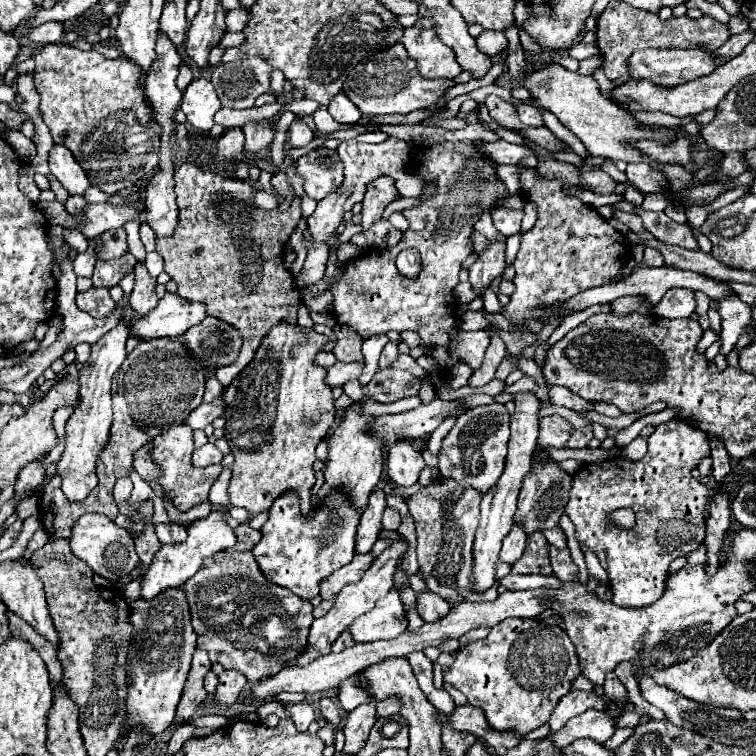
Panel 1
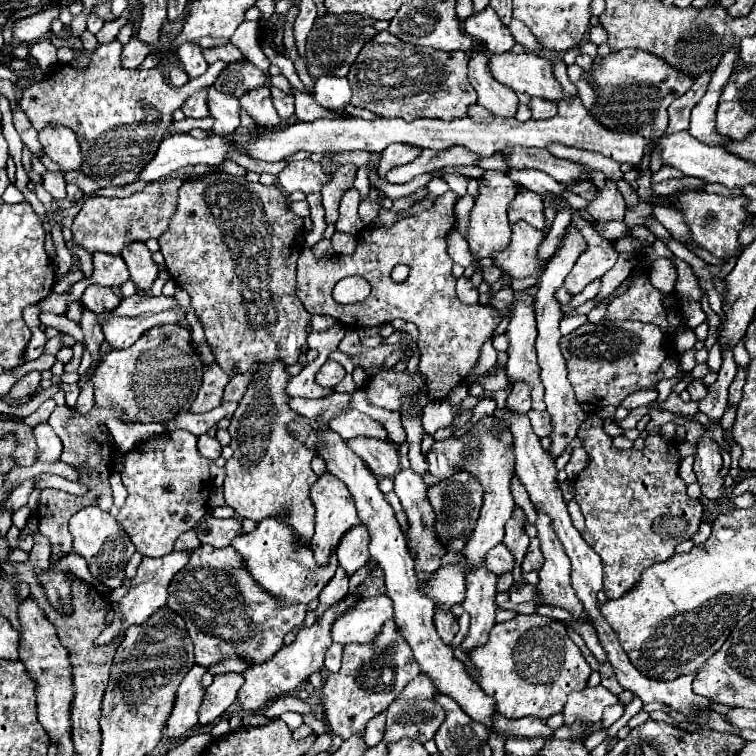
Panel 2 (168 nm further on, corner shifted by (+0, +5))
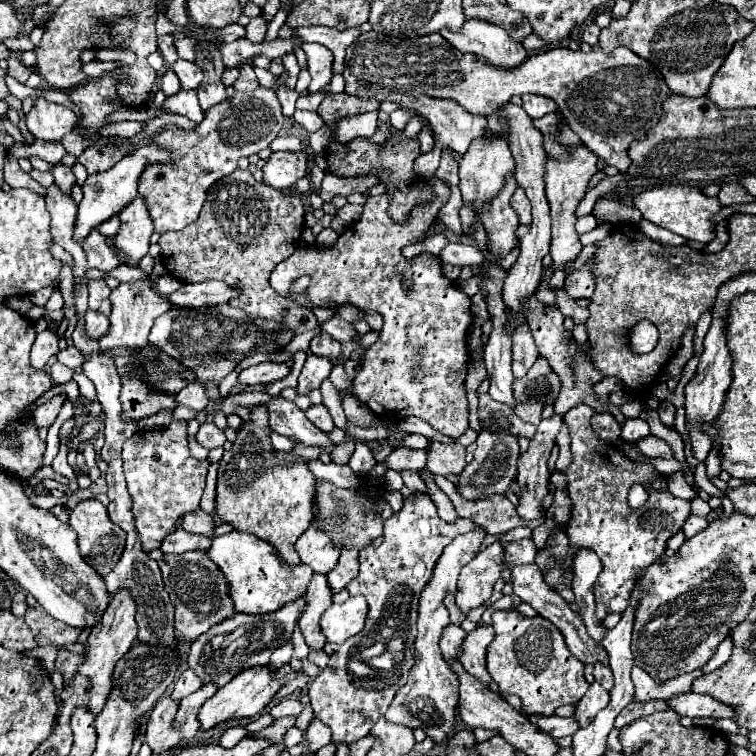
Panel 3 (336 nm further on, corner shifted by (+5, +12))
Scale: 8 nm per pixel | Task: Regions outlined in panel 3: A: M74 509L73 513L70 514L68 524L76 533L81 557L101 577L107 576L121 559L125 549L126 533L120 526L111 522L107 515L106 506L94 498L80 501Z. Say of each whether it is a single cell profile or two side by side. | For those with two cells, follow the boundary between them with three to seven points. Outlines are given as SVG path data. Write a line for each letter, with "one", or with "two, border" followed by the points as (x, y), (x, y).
A: one

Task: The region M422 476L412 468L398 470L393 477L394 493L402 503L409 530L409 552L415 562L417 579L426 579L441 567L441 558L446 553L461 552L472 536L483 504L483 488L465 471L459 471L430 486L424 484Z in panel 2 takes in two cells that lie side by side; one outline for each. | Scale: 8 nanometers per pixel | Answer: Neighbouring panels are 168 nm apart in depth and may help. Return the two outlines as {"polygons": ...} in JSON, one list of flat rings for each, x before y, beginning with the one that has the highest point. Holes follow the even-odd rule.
{"polygons":[[[412,468,398,470,393,477,393,490,398,496,400,503,402,503,404,513,408,517,409,530,406,535,409,539,409,552,411,552,415,562,417,579,420,582,425,582,431,573,441,567,441,558,447,551,445,551,440,540,436,538,436,532,434,532,435,514,428,502,427,485,424,484,422,478]],[[459,471,450,478,442,479,440,483,427,486,427,498,435,514,436,538,440,540,447,553,461,552,478,522,483,504,482,485,470,473]]]}

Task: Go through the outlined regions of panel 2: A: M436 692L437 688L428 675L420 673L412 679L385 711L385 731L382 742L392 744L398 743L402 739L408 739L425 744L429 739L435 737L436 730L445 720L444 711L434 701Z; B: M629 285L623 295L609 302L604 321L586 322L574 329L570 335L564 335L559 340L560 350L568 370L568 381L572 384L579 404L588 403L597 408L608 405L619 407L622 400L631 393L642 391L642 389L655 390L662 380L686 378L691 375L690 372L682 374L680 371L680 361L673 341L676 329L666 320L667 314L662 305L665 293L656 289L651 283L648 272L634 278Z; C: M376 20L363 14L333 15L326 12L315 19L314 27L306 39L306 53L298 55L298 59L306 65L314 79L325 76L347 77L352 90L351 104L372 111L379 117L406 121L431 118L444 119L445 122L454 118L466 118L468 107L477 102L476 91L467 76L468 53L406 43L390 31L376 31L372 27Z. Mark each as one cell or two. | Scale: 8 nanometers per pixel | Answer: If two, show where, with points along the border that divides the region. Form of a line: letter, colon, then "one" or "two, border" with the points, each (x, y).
A: one
B: two, border (604, 318), (609, 320), (630, 319), (653, 322), (672, 336)
C: two, border (378, 34), (374, 35), (355, 56), (350, 64), (347, 76)

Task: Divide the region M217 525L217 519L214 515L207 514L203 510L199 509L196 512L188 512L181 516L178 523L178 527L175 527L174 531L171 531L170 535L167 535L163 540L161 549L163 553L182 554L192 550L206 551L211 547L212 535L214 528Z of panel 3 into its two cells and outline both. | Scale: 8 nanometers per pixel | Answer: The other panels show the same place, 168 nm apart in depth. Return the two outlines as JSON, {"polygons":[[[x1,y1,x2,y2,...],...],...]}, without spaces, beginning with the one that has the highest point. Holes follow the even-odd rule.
{"polygons":[[[201,509,196,512,183,514,178,523,178,527,189,533,200,534,200,536,209,538,213,537,213,529,216,525,217,519,215,519,214,515,207,514,207,512,203,512]],[[175,527,170,535,163,540,161,549,163,553,182,554,192,550,206,551,211,547,212,538,189,533,183,528]]]}

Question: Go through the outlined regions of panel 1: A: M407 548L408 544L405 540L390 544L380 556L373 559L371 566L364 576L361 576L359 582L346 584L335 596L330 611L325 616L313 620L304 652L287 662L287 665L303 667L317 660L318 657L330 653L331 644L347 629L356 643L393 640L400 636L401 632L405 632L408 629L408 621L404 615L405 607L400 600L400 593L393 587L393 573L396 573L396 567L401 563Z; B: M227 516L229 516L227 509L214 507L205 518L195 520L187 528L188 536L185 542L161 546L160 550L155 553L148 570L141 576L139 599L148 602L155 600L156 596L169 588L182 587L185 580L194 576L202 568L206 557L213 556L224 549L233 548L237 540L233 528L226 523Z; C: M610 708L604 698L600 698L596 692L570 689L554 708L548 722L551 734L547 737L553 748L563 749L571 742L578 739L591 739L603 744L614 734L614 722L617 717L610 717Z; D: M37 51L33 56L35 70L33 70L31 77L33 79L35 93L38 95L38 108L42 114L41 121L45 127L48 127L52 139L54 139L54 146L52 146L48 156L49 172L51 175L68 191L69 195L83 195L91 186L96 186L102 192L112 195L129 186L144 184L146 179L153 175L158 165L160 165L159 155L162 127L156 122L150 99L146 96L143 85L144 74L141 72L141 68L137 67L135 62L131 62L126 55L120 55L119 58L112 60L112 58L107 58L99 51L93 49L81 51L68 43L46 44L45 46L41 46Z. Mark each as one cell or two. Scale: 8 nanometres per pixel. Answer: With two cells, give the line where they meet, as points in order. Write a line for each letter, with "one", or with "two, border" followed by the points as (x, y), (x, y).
A: two, border (393, 587), (369, 609), (346, 628)
B: one
C: two, border (609, 708), (603, 710), (588, 708), (572, 717), (561, 728), (552, 732)
D: two, border (54, 143), (63, 145), (74, 156), (91, 185)

